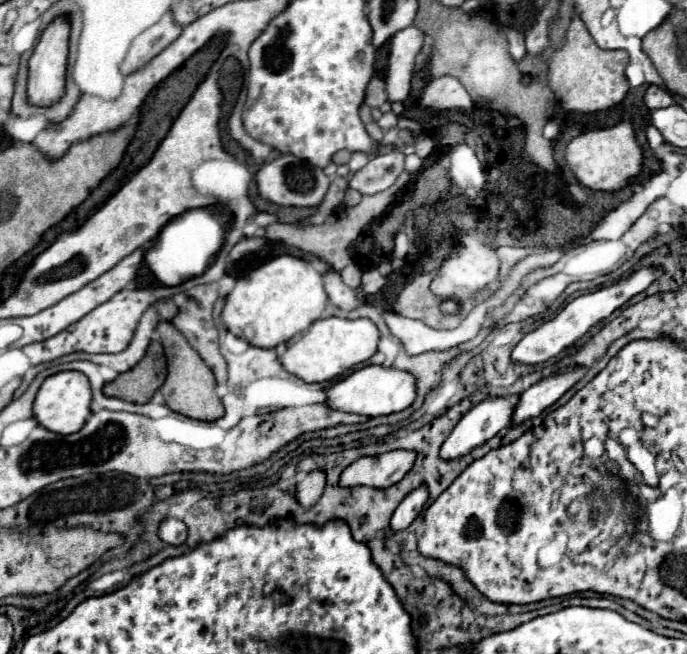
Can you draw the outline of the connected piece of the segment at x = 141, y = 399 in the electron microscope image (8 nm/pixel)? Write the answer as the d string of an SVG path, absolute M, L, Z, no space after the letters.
M152 341L144 359L114 381L104 385L106 397L118 397L130 403L146 403L166 379L166 359L160 341Z

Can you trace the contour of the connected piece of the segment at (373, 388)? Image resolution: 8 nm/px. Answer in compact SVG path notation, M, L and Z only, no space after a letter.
M366 365L362 369L352 371L348 377L326 389L326 405L346 413L358 413L364 417L390 415L410 407L416 399L416 383L412 383L412 375L406 371L396 371L382 365Z

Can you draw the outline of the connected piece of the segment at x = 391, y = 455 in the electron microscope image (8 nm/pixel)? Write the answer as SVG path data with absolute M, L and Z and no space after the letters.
M406 449L388 451L382 455L366 455L356 459L352 465L344 469L340 483L344 483L344 487L368 485L368 487L386 489L398 483L412 469L414 461L416 453Z

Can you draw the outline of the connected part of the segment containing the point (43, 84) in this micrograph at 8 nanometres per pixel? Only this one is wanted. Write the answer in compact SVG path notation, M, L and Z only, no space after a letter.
M60 15L54 17L40 35L28 59L28 103L34 107L52 107L66 93L66 67L68 67L68 41L70 41L70 19Z

